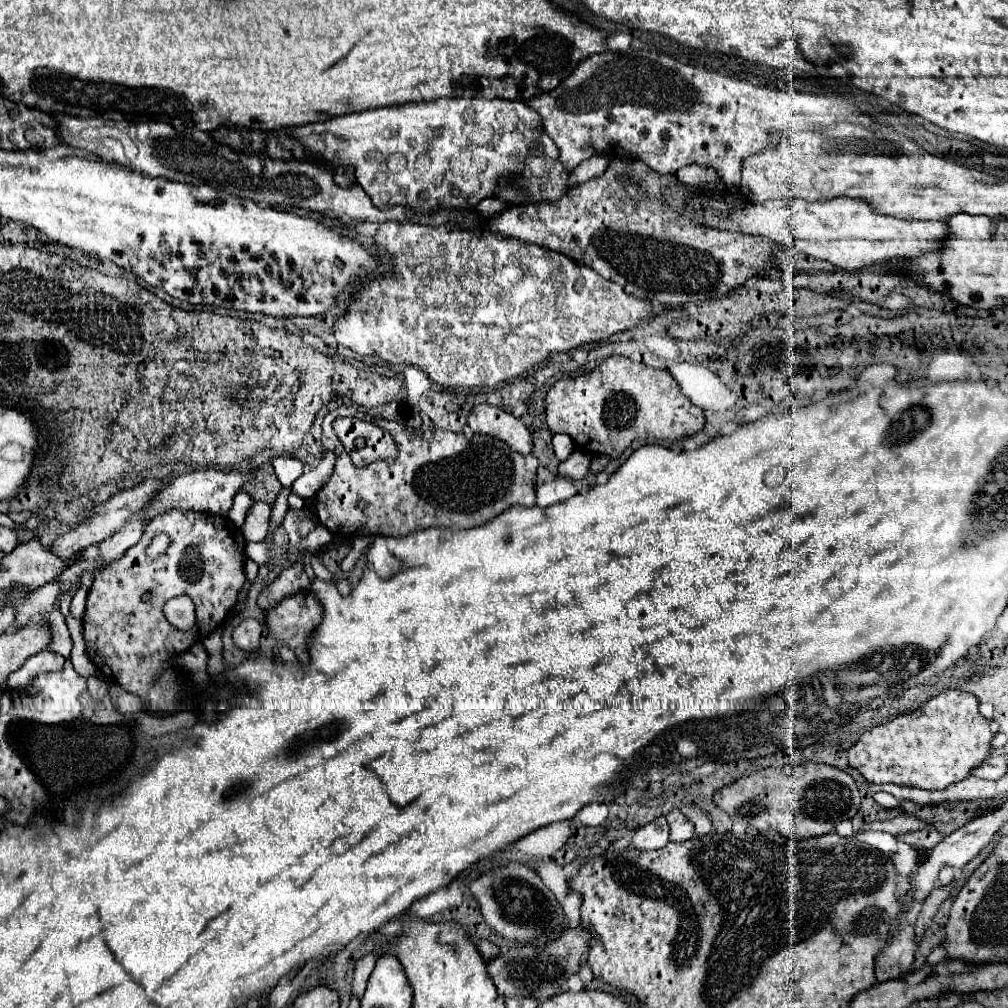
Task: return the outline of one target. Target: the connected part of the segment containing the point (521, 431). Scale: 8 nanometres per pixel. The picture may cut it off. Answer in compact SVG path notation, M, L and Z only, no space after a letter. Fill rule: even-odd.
M477 405L469 415L469 427L479 435L489 435L511 445L511 449L515 449L517 453L529 455L533 451L533 439L529 429L523 425L521 419L503 409Z

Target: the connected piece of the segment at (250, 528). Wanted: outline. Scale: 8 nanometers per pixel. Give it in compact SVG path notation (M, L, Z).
M255 503L251 513L247 515L245 523L241 525L245 539L263 541L269 531L269 515L271 515L271 507L267 503Z

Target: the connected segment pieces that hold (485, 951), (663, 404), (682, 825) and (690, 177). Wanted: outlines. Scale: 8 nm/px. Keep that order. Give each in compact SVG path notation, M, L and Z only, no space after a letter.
M483 939L483 941L477 943L477 951L479 951L485 959L491 959L491 957L495 957L495 955L499 953L499 947L497 947L495 943L491 943L489 939Z
M611 355L599 369L589 375L577 379L557 381L547 393L547 425L551 433L567 433L577 449L607 455L609 459L617 459L633 441L645 439L683 439L695 435L703 429L705 417L699 407L695 407L679 389L677 381L665 369L653 369L643 363L633 363L625 355Z
M671 811L667 815L667 823L669 823L669 839L675 843L687 841L689 837L693 837L693 823L689 819L685 819L685 815L681 815L681 811Z
M689 165L689 167L683 167L679 169L677 173L677 179L687 183L687 185L699 185L699 183L713 183L713 181L719 181L719 173L715 169L705 169L705 167L699 167L699 165Z

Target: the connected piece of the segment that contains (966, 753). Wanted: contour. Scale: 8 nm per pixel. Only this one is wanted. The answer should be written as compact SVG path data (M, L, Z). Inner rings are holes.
M951 689L929 699L913 713L865 731L847 755L851 767L871 783L911 785L933 791L965 779L993 751L991 739L991 721L981 717L975 695Z

